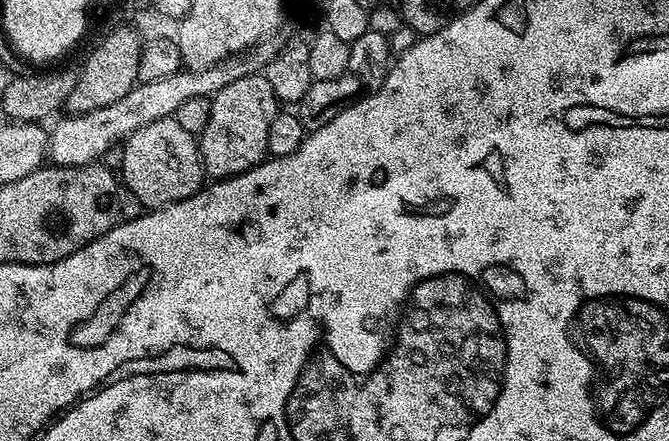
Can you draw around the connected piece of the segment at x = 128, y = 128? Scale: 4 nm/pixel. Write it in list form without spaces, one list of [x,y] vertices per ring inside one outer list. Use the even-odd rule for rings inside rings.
[[[265,38],[247,52],[228,56],[214,66],[181,70],[166,78],[158,78],[154,82],[137,83],[136,87],[130,90],[130,94],[126,94],[126,98],[118,98],[114,106],[106,106],[102,110],[68,114],[65,115],[65,120],[57,119],[55,121],[57,124],[51,125],[50,128],[47,159],[56,166],[90,164],[99,161],[103,157],[100,155],[111,144],[119,145],[142,126],[175,117],[178,106],[182,106],[182,102],[199,96],[212,96],[218,90],[222,90],[222,86],[230,86],[230,82],[238,78],[259,73],[276,57],[278,44],[274,41],[275,39]]]

